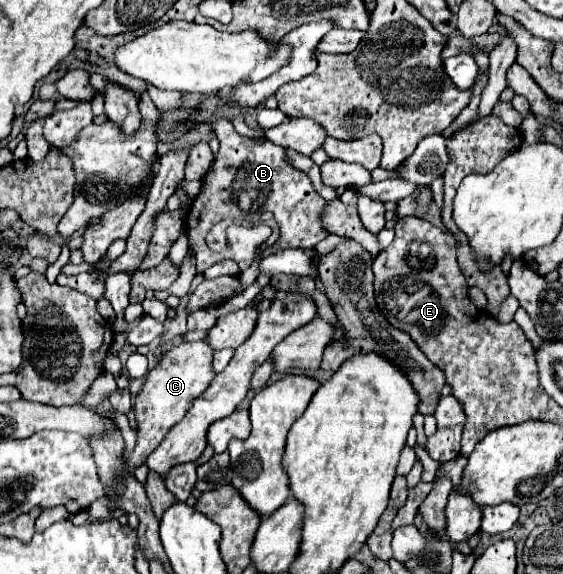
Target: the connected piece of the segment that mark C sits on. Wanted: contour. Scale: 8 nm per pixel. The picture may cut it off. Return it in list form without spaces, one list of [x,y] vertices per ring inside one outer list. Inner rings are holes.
[[[207,340],[199,342],[183,342],[171,348],[163,360],[147,374],[143,390],[135,402],[135,418],[137,418],[137,446],[131,454],[125,454],[125,462],[129,470],[143,464],[147,456],[161,444],[167,436],[169,428],[183,420],[193,400],[207,390],[207,384],[215,378],[213,370],[213,348]]]

